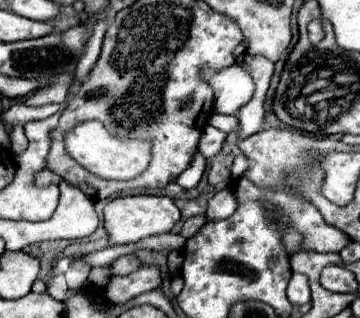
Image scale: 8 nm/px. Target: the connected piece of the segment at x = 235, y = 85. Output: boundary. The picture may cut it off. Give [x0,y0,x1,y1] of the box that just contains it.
[201,63,254,114]

